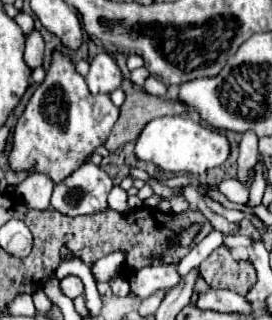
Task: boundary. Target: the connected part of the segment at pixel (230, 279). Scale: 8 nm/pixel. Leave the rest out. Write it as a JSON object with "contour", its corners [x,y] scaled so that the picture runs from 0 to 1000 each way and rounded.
{"contour":[[[835,769],[798,775],[798,838],[739,838],[739,869],[790,906],[835,900],[886,925],[938,888],[938,838],[915,813],[857,813]]]}

